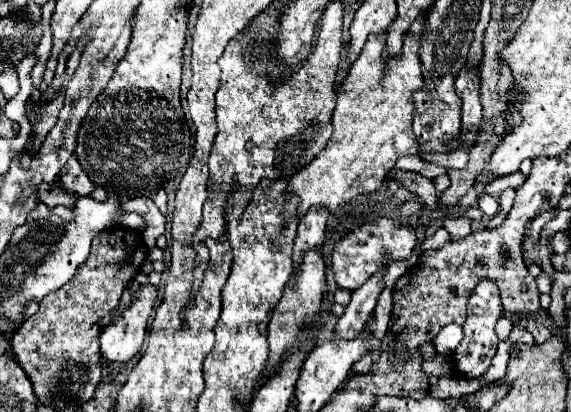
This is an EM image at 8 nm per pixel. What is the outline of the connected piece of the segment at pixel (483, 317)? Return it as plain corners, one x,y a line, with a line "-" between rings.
480,280
478,288
474,290
474,296
470,296
468,318
464,324
464,338
458,346
458,350
452,354
456,374
464,374
466,378
480,378
486,374
486,370
490,368
490,362
496,354
496,346
500,342
494,332
494,326
496,326
498,318
502,318
502,316
504,316
504,312
502,312
500,300
498,300
496,284
490,280

